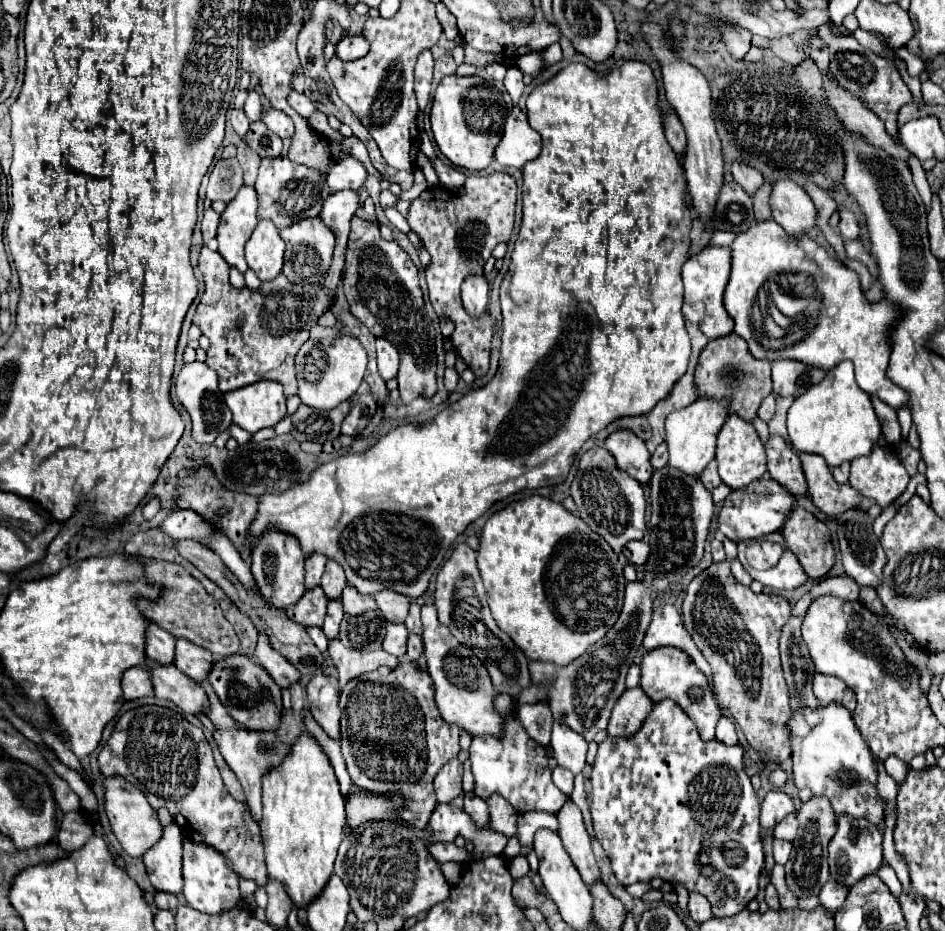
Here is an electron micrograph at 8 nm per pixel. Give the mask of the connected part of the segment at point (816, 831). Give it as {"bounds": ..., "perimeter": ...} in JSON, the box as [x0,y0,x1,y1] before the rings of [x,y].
{"bounds":[786,796,838,898],"perimeter":[[[812,796],[808,802],[802,802],[798,810],[798,834],[792,842],[792,854],[786,862],[786,884],[788,888],[800,898],[800,896],[812,896],[818,894],[822,884],[828,880],[828,856],[826,848],[830,838],[836,830],[838,816],[832,810],[832,804],[826,796]]]}

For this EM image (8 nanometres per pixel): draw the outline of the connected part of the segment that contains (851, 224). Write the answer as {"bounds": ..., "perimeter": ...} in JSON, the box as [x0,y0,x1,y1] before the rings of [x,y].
{"bounds":[838,208,860,240],"perimeter":[[[838,208],[838,216],[840,216],[840,234],[844,240],[856,240],[860,234],[860,226],[858,226],[858,218],[854,216],[854,212],[846,210],[846,208]]]}

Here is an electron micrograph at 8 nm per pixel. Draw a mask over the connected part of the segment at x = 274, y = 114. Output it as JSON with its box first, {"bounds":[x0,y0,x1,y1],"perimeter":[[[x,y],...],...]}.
{"bounds":[262,110,294,138],"perimeter":[[[264,110],[264,116],[262,116],[262,122],[280,138],[292,138],[294,136],[294,124],[292,120],[280,112],[280,110]]]}

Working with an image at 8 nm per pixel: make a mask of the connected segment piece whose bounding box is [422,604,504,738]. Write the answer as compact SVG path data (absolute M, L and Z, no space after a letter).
M434 604L422 606L422 624L424 624L424 634L422 634L424 656L436 688L436 696L434 696L436 706L444 722L460 726L470 736L500 738L504 730L504 718L494 708L494 698L498 696L498 690L492 686L486 666L474 656L474 652L468 646L460 644L456 638L452 644L452 634L446 626L438 622Z

